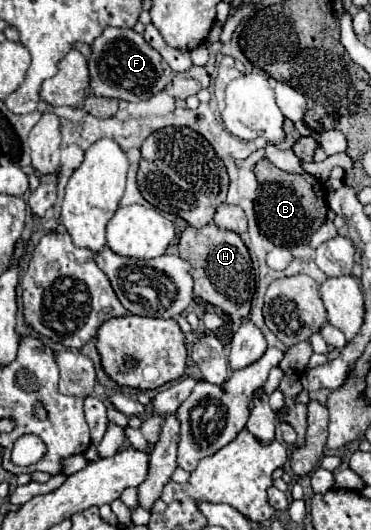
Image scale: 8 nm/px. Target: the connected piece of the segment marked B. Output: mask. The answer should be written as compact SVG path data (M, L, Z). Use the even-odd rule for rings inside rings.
M268 159L256 163L254 173L258 177L258 197L256 197L256 219L262 233L280 247L308 245L312 233L326 221L326 199L324 185L312 175L292 175L274 167Z

